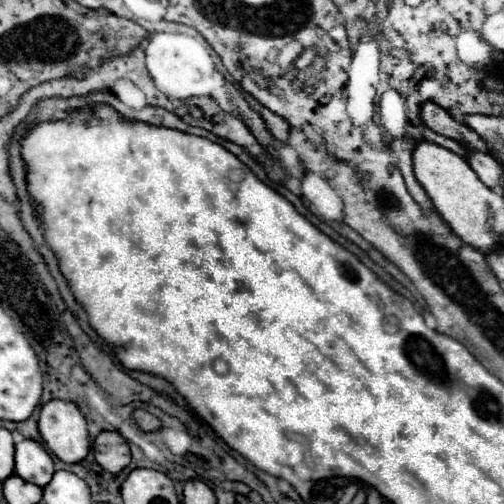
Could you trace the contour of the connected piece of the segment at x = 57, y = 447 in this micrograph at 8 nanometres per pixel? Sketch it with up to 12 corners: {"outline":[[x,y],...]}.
{"outline":[[71,401],[39,413],[45,445],[65,463],[89,453],[85,417]]}

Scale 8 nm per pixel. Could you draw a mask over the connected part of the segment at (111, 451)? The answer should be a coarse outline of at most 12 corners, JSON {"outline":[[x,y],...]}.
{"outline":[[115,431],[93,441],[95,461],[119,473],[131,461],[127,441]]}

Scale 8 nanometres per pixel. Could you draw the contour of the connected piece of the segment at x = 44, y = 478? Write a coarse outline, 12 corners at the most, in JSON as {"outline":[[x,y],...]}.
{"outline":[[41,443],[15,445],[15,473],[45,487],[55,473]]}

